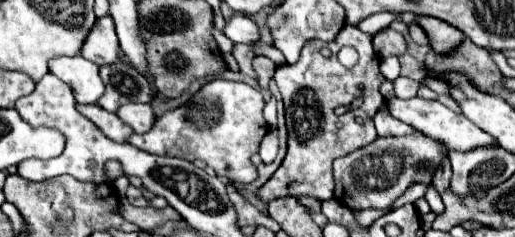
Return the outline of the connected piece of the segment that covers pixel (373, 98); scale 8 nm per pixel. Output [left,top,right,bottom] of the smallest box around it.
[257,26,385,202]

